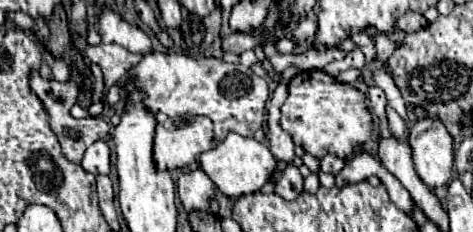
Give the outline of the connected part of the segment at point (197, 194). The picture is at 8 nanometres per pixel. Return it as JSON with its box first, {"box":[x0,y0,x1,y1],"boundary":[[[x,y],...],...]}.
{"box":[178,163,216,215],"boundary":[[[192,163],[192,169],[184,169],[178,179],[178,197],[186,215],[192,211],[212,213],[210,203],[216,201],[216,185],[196,163]]]}

